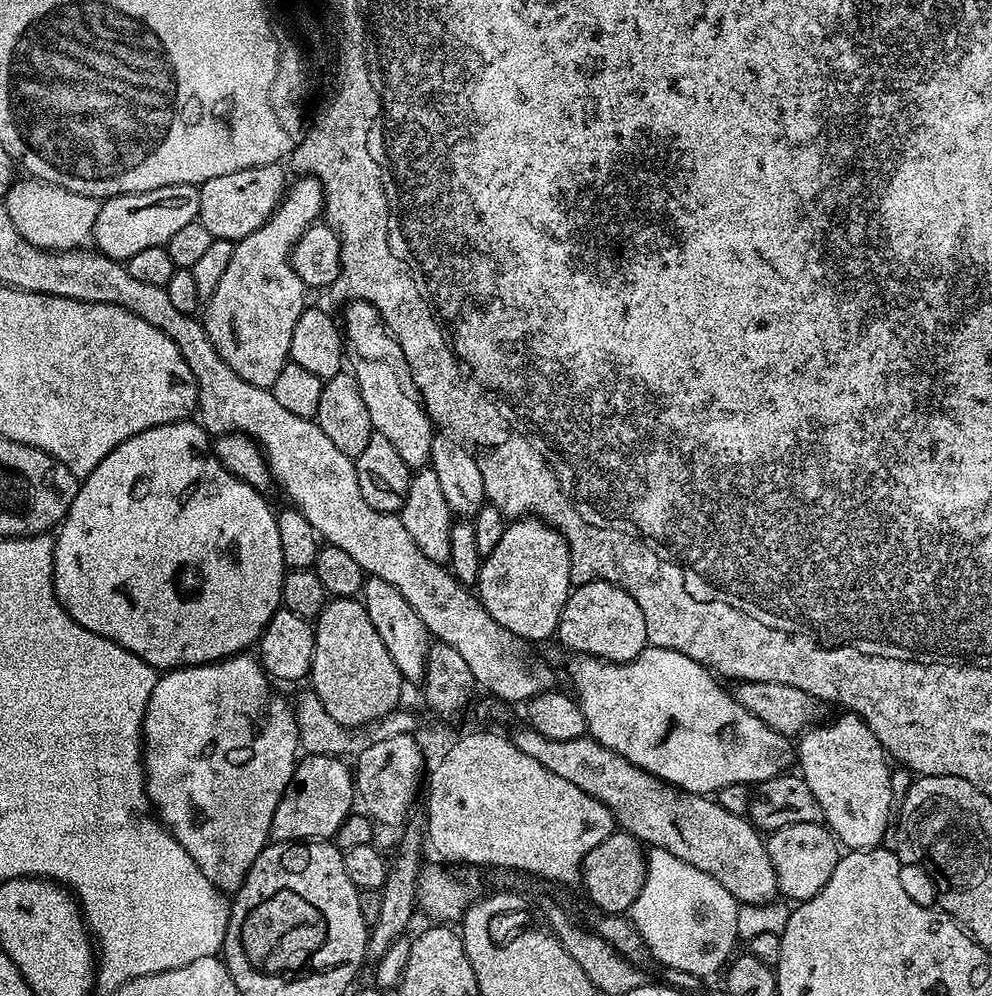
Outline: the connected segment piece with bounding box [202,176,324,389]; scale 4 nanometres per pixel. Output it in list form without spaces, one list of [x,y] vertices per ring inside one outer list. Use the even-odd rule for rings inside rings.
[[[300,176],[287,185],[283,200],[272,212],[272,217],[254,234],[246,234],[246,238],[235,241],[230,263],[226,265],[223,277],[218,281],[214,294],[203,305],[202,323],[214,350],[220,357],[246,382],[259,388],[271,389],[274,378],[282,374],[282,370],[290,363],[291,339],[298,318],[306,307],[304,303],[305,286],[298,278],[292,265],[292,251],[296,243],[304,236],[304,231],[321,219],[324,210],[324,192],[320,183],[312,176]]]

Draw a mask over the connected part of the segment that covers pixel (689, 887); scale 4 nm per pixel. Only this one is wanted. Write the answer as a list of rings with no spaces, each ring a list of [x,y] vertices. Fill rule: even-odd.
[[[661,848],[651,849],[646,857],[645,882],[630,909],[630,924],[635,935],[636,932],[640,935],[649,954],[658,963],[665,964],[668,970],[685,971],[701,978],[708,978],[716,971],[719,973],[737,951],[736,931],[740,928],[741,905],[732,897],[730,890],[722,886],[722,882],[714,882],[710,874],[702,874],[702,870],[690,866],[690,862],[682,862],[682,858],[674,858],[674,854]]]

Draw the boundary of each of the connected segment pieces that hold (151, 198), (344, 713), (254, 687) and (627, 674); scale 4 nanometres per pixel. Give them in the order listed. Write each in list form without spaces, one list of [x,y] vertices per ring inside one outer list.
[[[175,184],[174,186],[162,186],[158,190],[146,190],[125,196],[110,196],[100,205],[98,219],[94,221],[91,243],[95,251],[109,256],[111,260],[127,262],[130,258],[134,258],[134,254],[147,250],[150,246],[159,248],[167,246],[170,238],[174,238],[174,233],[181,226],[194,222],[199,215],[200,189],[194,184]]]
[[[329,599],[314,621],[314,631],[310,688],[335,722],[358,728],[398,708],[400,687],[405,687],[406,681],[400,677],[394,658],[390,658],[382,638],[378,638],[378,630],[374,630],[374,622],[370,622],[370,614],[366,614],[359,599]]]
[[[248,654],[229,656],[227,660],[217,660],[214,664],[194,664],[186,668],[174,668],[165,671],[157,679],[154,690],[150,694],[150,702],[144,715],[142,733],[142,759],[144,761],[144,779],[148,790],[148,800],[152,804],[155,815],[161,824],[172,833],[182,850],[198,862],[198,870],[210,878],[210,882],[219,892],[234,894],[242,886],[250,866],[254,866],[254,858],[270,843],[274,810],[278,810],[278,802],[292,781],[292,775],[298,763],[298,726],[296,725],[296,709],[280,692],[275,692],[273,681],[269,679],[259,659],[248,657]]]
[[[648,646],[645,647],[643,652],[638,653],[634,659],[628,660],[624,664],[613,664],[610,660],[599,660],[596,656],[582,656],[579,654],[573,655],[571,659],[572,661],[568,664],[568,680],[572,683],[573,689],[571,688],[571,691],[574,693],[576,702],[580,705],[582,714],[586,718],[587,735],[598,741],[602,746],[614,750],[622,758],[626,758],[626,762],[646,770],[660,780],[665,780],[666,783],[672,784],[681,792],[715,794],[719,792],[722,786],[734,786],[735,784],[755,786],[761,784],[763,780],[785,775],[791,769],[788,768],[791,764],[793,767],[793,741],[787,736],[778,734],[778,730],[770,730],[770,726],[766,726],[766,722],[762,722],[762,718],[754,718],[754,714],[746,711],[736,701],[735,695],[729,689],[727,692],[722,685],[716,684],[717,677],[705,665],[698,663],[697,660],[692,660],[686,654]]]

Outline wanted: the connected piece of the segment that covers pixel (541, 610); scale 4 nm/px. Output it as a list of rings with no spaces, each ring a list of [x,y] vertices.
[[[516,518],[505,527],[502,539],[489,556],[483,557],[480,573],[476,576],[478,599],[485,610],[506,630],[513,632],[521,641],[548,640],[556,636],[556,627],[562,618],[562,610],[572,591],[572,559],[564,535],[543,520]]]

